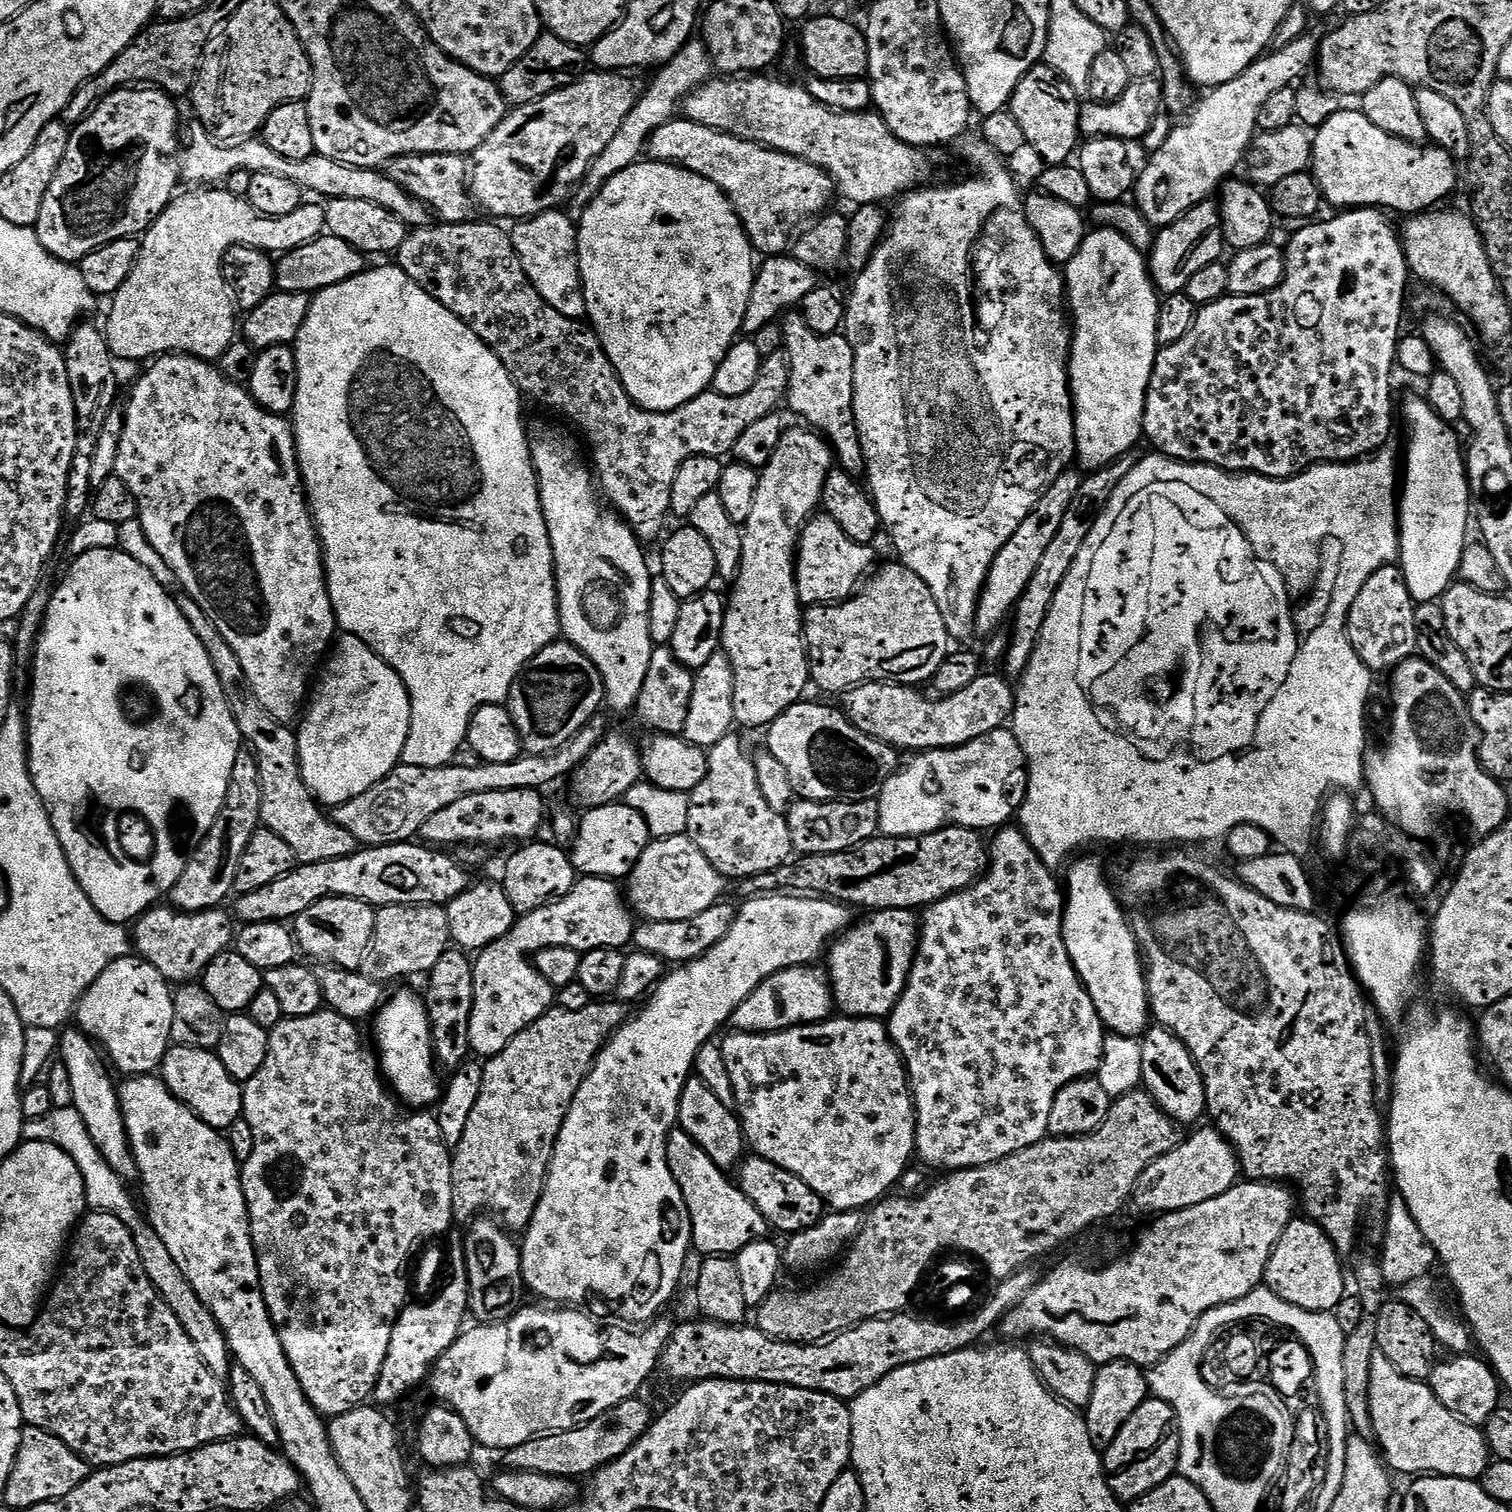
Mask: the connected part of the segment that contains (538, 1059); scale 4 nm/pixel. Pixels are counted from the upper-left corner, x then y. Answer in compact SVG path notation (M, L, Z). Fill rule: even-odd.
M615 998L590 1003L586 1010L553 1006L515 1036L506 1050L487 1057L482 1094L466 1121L462 1142L452 1152L452 1214L457 1221L471 1222L489 1208L505 1229L516 1234L527 1229L544 1193L554 1146L574 1094L601 1048L629 1016L629 1005Z

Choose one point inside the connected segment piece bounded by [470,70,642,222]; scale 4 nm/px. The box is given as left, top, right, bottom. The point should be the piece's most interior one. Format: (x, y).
(539, 153)

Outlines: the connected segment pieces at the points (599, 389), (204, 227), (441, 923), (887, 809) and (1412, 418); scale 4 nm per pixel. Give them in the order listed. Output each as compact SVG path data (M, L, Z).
M436 222L427 228L411 229L398 253L399 268L411 280L418 282L418 286L422 286L426 294L442 302L442 306L446 306L450 314L470 326L470 330L474 330L474 334L478 334L478 338L482 338L482 342L486 342L490 350L494 350L494 354L506 366L510 378L525 397L533 396L538 403L569 416L580 427L580 432L588 439L588 448L592 451L591 467L594 469L599 491L607 499L609 496L613 500L611 503L632 527L637 540L659 541L665 531L664 515L667 517L670 512L670 490L674 486L674 474L678 474L678 466L682 466L682 462L686 462L686 458L691 456L727 457L734 442L742 438L742 433L749 426L754 426L754 422L766 418L781 407L779 404L785 403L790 386L787 355L778 351L761 359L758 382L754 382L754 386L750 386L746 394L723 396L709 390L678 406L673 412L647 412L626 394L610 358L604 355L604 347L591 327L587 323L566 318L566 314L558 314L558 310L554 310L554 306L547 304L542 294L538 294L526 270L522 270L522 262L516 257L511 235L496 225L499 223L480 223Z
M200 186L195 190L188 190L183 194L177 195L166 206L166 210L158 217L158 219L148 227L148 231L143 233L140 240L140 253L134 262L134 266L130 270L130 278L126 278L126 282L122 282L122 286L117 290L115 296L111 297L110 304L112 309L108 312L108 325L103 325L102 331L105 338L108 339L108 351L112 353L117 361L120 360L144 360L151 361L153 358L159 358L165 354L183 354L186 356L196 356L199 360L209 362L219 361L220 355L232 345L233 340L238 336L238 324L232 321L232 308L234 309L234 297L231 288L224 280L224 255L231 248L239 244L246 246L254 246L258 250L269 254L283 254L294 250L298 246L308 244L311 240L317 240L319 236L325 235L326 225L324 223L325 205L320 202L305 202L300 205L298 210L294 210L294 214L286 214L285 216L263 216L258 210L254 210L254 206L250 206L250 202L243 196L235 196L230 194L220 186Z
M385 904L376 908L372 941L358 970L366 978L381 982L396 980L399 976L423 977L434 966L434 962L438 962L438 958L449 951L451 938L447 907L439 904Z
M1008 726L990 730L990 734L982 734L974 738L974 742L957 748L916 750L905 756L908 757L905 760L903 757L897 763L896 772L886 778L886 786L882 786L882 794L878 798L878 826L881 836L925 836L949 826L999 830L1011 821L1008 820L1011 816L1013 819L1019 813L1028 796L1028 761L1024 758L1024 751L1015 731Z
M1423 395L1412 396L1404 404L1404 424L1408 427L1408 461L1403 461L1402 476L1404 472L1404 493L1401 494L1400 500L1398 496L1398 527L1400 530L1400 559L1398 561L1399 568L1404 572L1406 578L1406 586L1412 595L1412 602L1418 604L1434 604L1443 597L1444 592L1457 579L1460 563L1462 562L1462 554L1466 545L1469 543L1468 537L1468 520L1470 524L1470 517L1474 512L1474 501L1472 499L1472 492L1468 488L1468 466L1466 463L1466 452L1462 447L1462 440L1456 437L1457 429L1453 425L1447 424L1433 408L1428 405L1427 399Z

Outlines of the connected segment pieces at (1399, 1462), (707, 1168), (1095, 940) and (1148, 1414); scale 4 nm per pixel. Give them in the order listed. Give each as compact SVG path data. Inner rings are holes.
M1379 1354L1370 1366L1370 1418L1375 1443L1393 1473L1405 1472L1408 1478L1431 1474L1479 1481L1490 1467L1483 1431L1450 1414L1425 1381L1406 1378Z
M673 1130L668 1135L668 1149L666 1150L666 1158L668 1159L668 1165L670 1166L670 1174L674 1174L674 1182L678 1182L678 1190L682 1190L682 1198L686 1202L686 1210L690 1214L690 1222L692 1223L692 1246L698 1253L701 1252L701 1257L707 1258L710 1256L727 1256L729 1258L735 1257L737 1252L741 1252L746 1246L750 1246L750 1242L755 1240L763 1240L769 1235L770 1226L766 1222L766 1218L762 1218L762 1214L758 1214L758 1206L754 1206L754 1202L750 1202L750 1198L746 1198L746 1194L740 1189L739 1183L727 1180L725 1169L714 1166L714 1162L706 1154L706 1150L702 1150L696 1145L690 1138L690 1134L681 1132L679 1130Z
M1092 856L1079 860L1067 869L1069 872L1064 905L1066 950L1105 1029L1118 1036L1136 1038L1150 1024L1148 977L1140 944L1132 933L1132 925L1128 923L1125 909L1109 877L1108 880L1104 877L1103 866Z
M1149 1398L1130 1414L1126 1426L1118 1430L1118 1438L1110 1442L1108 1448L1103 1449L1104 1477L1110 1486L1110 1490L1121 1502L1135 1502L1146 1494L1150 1494L1158 1486L1162 1486L1167 1480L1177 1475L1180 1463L1180 1423L1176 1421L1176 1411L1164 1400Z

